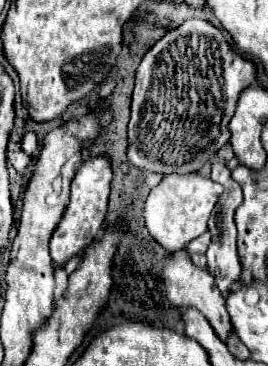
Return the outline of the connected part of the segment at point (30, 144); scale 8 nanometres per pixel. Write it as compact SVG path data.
M29 131L29 133L23 135L23 151L29 153L29 155L37 155L39 141L37 141L37 135L33 131Z

